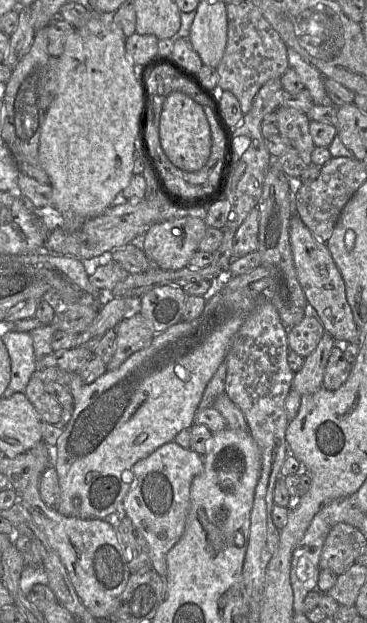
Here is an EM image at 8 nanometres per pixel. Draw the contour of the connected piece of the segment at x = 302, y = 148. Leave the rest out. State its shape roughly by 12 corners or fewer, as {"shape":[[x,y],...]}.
{"shape":[[276,110],[279,134],[290,140],[306,166],[315,148],[306,113]]}

